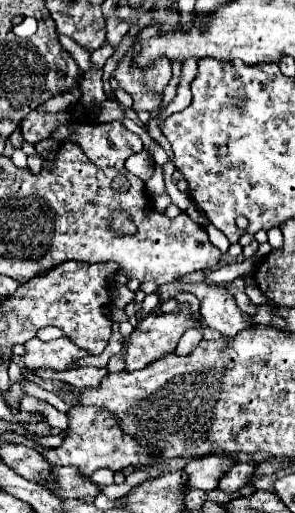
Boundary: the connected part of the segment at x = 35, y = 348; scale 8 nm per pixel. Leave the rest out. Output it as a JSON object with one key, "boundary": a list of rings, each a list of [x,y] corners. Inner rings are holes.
{"boundary":[[[35,337],[25,343],[25,349],[27,353],[23,355],[23,361],[29,369],[47,367],[55,371],[65,371],[73,361],[87,355],[87,351],[81,351],[79,347],[75,347],[75,343],[67,341],[67,337],[49,343],[43,343]]]}

